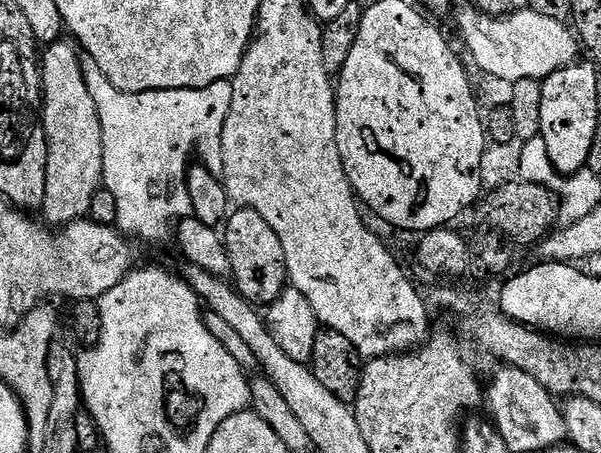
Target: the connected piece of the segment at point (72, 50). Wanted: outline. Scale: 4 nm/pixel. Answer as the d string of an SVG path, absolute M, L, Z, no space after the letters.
M62 38L44 49L40 57L41 66L41 121L45 127L47 142L47 186L41 203L44 223L49 226L64 226L75 220L84 220L89 216L92 199L103 188L103 130L99 122L99 110L91 90L87 88L87 78L83 76L82 53L76 43Z

